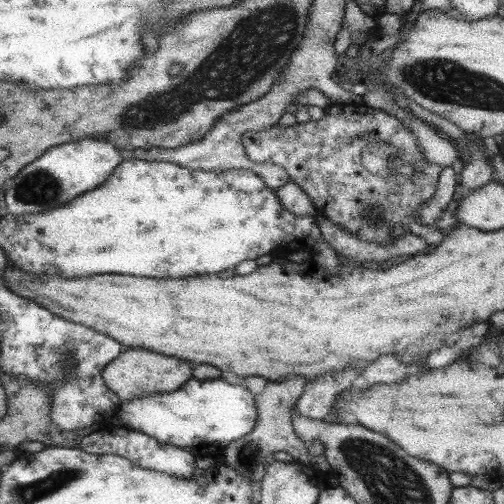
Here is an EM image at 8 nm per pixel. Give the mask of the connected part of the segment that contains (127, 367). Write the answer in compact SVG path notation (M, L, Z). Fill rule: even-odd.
M131 347L123 349L117 358L105 366L101 372L101 379L103 379L103 384L121 401L128 401L132 398L147 396L147 394L178 390L191 379L193 366L194 364L185 362L185 360L163 356L155 351L139 347Z

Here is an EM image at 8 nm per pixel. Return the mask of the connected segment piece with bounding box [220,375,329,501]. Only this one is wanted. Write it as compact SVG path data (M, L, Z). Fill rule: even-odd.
M291 375L291 378L287 377L287 380L283 383L267 382L264 390L259 395L253 397L257 420L255 420L255 426L253 426L251 432L228 442L220 452L222 465L225 468L236 472L242 478L246 478L246 480L254 482L255 486L253 487L255 490L253 490L253 497L256 501L259 499L259 495L261 495L259 482L263 478L264 468L274 452L287 452L289 456L294 458L295 463L306 468L309 462L315 463L317 464L315 475L326 478L329 465L323 458L323 455L313 458L308 456L306 444L297 438L292 428L292 414L290 410L294 408L297 399L301 396L305 383L303 378L295 378L294 375Z

